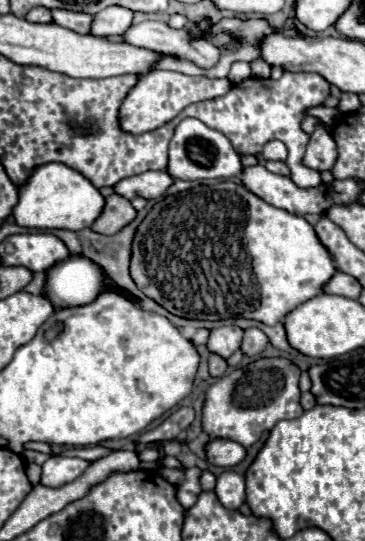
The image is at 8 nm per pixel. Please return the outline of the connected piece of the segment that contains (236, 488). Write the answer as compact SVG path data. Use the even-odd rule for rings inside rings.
M226 470L218 476L216 488L214 488L218 500L224 504L228 510L238 510L238 506L246 498L246 486L244 486L244 476L232 470Z

